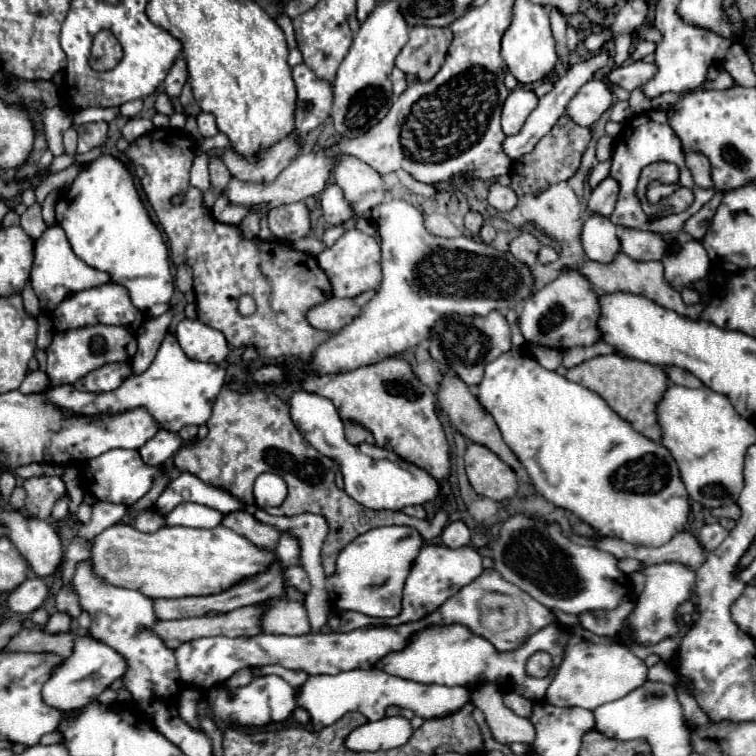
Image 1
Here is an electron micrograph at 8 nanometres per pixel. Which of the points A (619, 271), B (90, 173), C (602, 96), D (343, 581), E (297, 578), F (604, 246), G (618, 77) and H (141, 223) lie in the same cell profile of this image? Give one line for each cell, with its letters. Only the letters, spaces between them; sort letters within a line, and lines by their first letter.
A
B H
C
D
E
F
G

